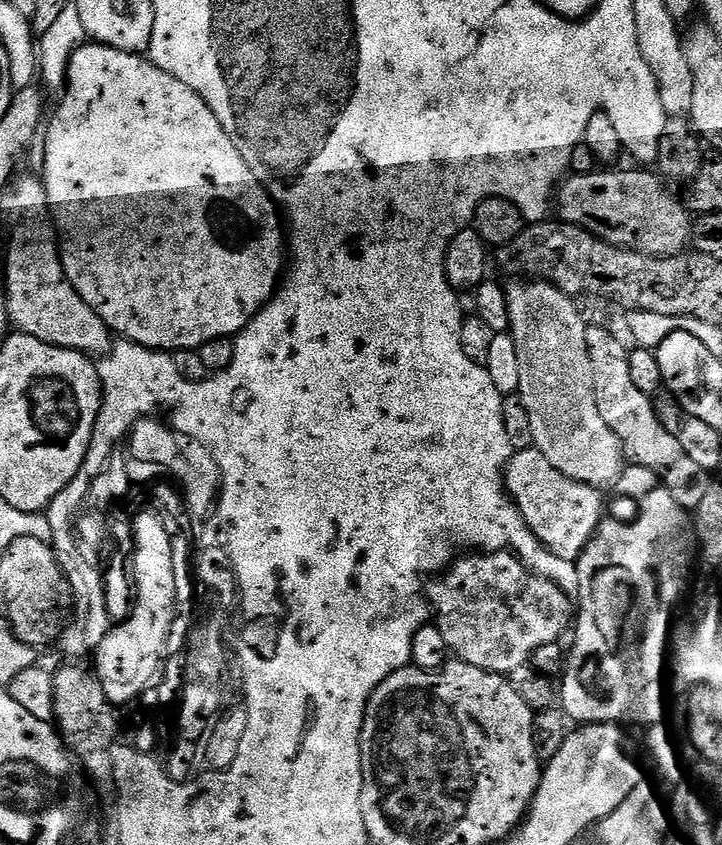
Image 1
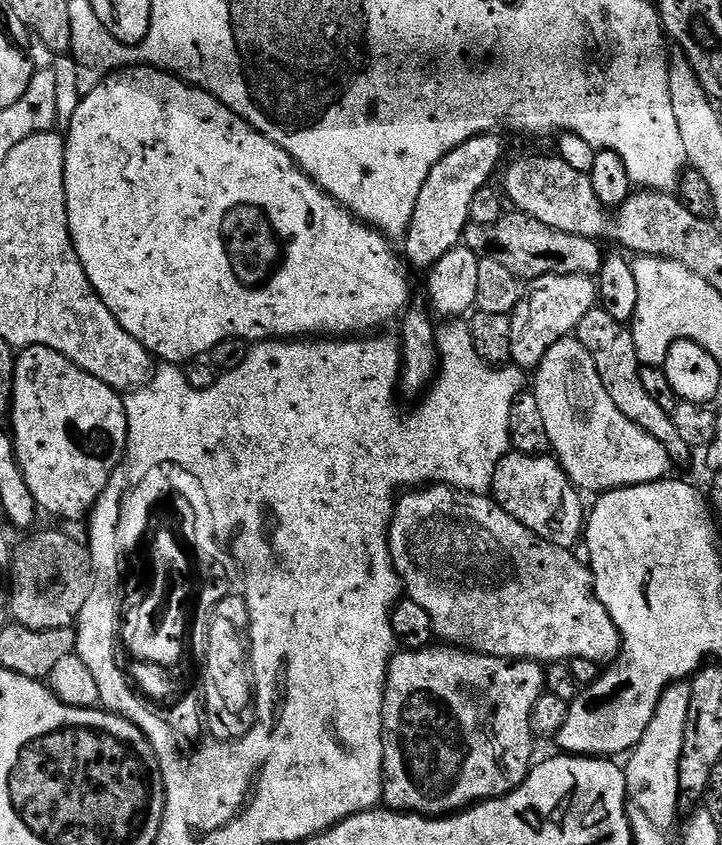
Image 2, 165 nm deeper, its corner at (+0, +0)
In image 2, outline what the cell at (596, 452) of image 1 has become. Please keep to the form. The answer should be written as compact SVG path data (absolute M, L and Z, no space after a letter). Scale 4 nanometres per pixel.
M575 335L554 342L534 376L534 395L538 398L542 426L546 426L549 449L579 491L603 494L630 485L652 484L673 471L664 444L614 406L614 398L602 386L594 358Z

